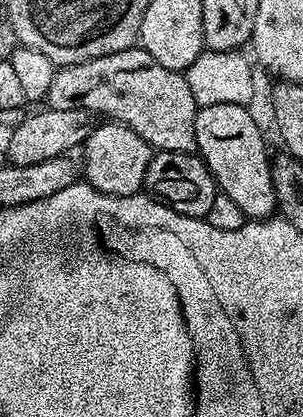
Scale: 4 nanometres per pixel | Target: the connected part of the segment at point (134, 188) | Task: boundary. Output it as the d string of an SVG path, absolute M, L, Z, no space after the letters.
M100 122L91 130L89 137L81 148L81 155L85 160L85 181L90 187L106 195L140 194L144 190L147 181L147 170L152 154L153 148L147 144L145 137L137 137L137 133L133 133L133 129L129 129L124 123Z

